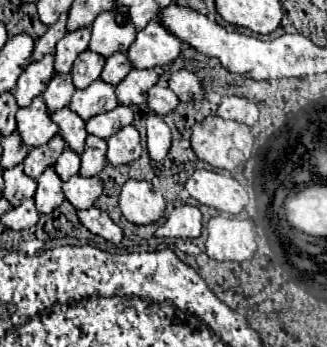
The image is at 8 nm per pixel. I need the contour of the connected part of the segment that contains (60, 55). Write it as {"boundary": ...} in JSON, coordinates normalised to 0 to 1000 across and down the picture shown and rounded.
{"boundary":[[[248,81],[242,92],[205,92],[168,144],[168,207],[199,213],[217,202],[229,167],[266,144],[266,104],[278,104],[272,81]]]}

